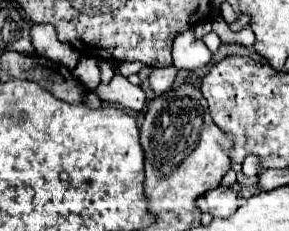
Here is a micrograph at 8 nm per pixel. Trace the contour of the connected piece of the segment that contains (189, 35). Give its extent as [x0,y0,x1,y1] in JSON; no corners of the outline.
[173,31,211,71]

